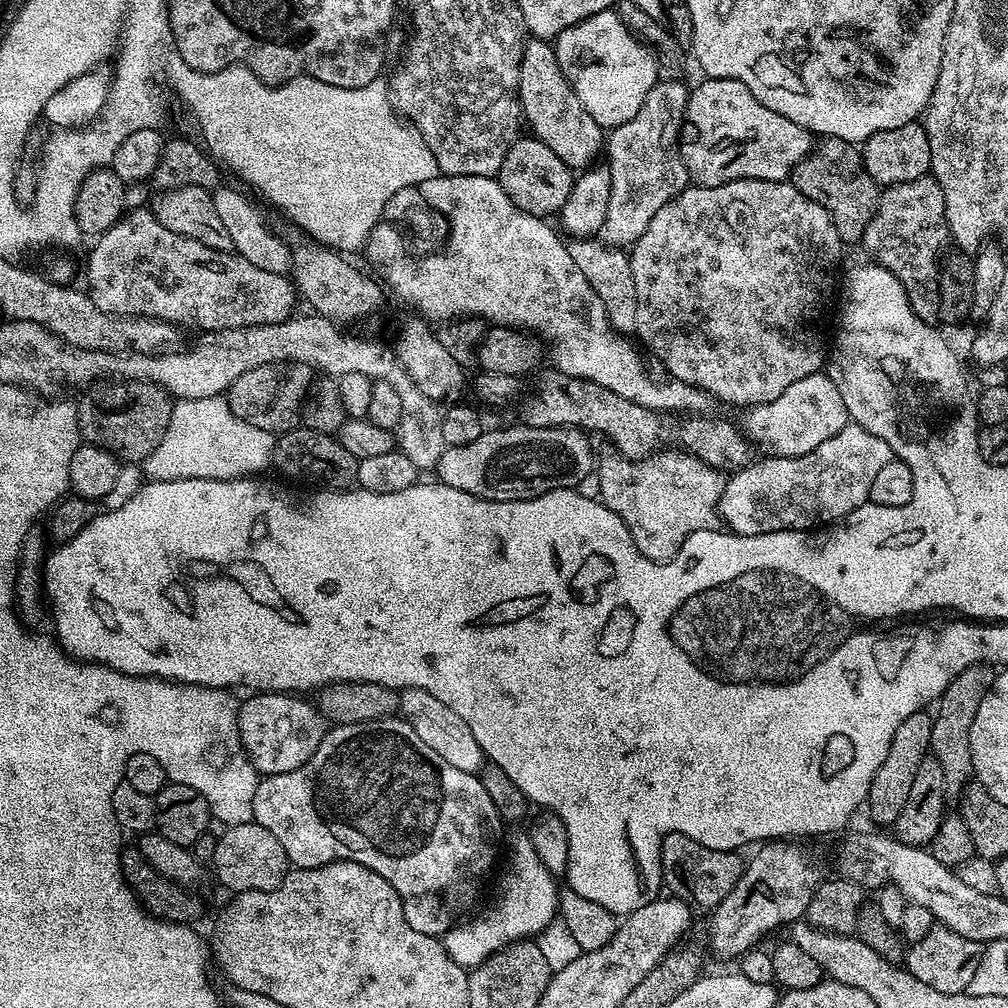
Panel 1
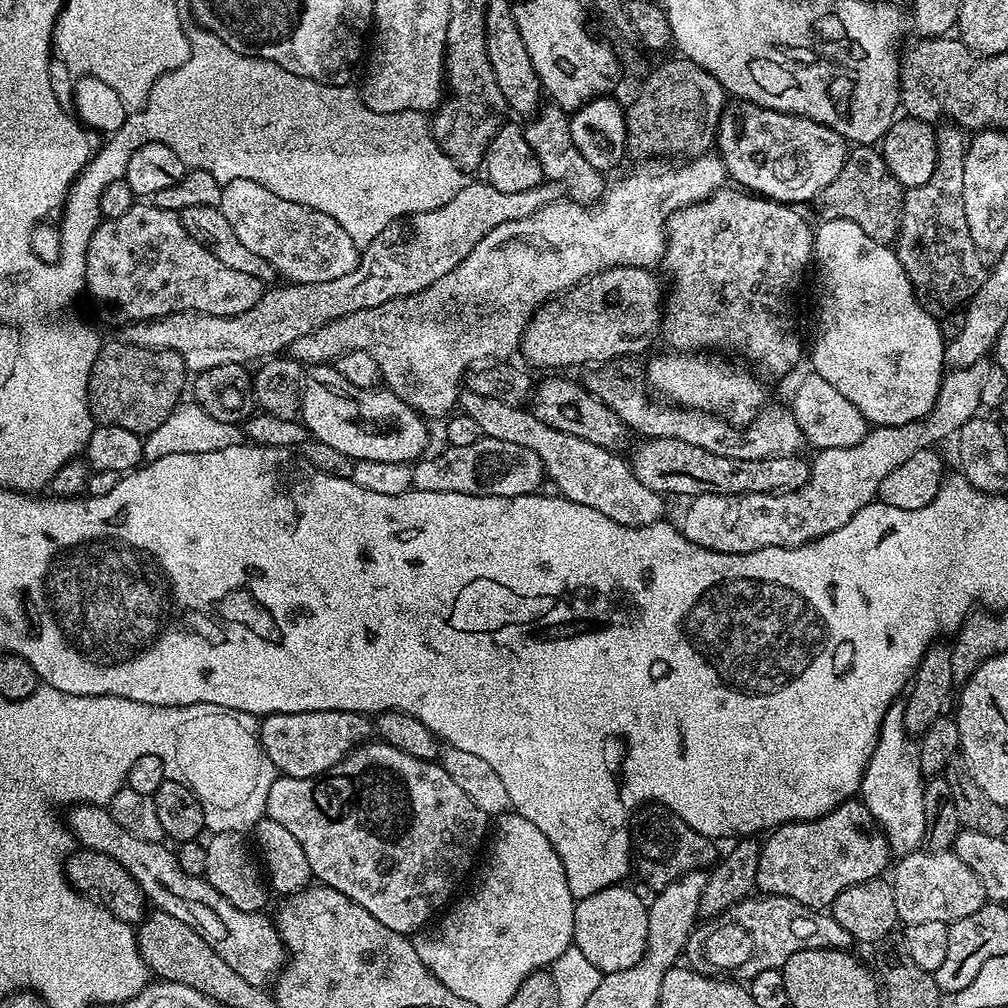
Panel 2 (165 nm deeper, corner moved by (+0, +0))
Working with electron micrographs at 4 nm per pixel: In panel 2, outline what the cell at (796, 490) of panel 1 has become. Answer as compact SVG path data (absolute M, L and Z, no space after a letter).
M981 362L972 364L969 368L955 368L949 371L944 377L944 381L940 383L940 394L936 399L936 406L931 412L927 413L923 418L914 418L909 422L905 422L902 426L876 426L873 427L862 438L862 442L858 442L858 446L846 446L845 448L822 448L815 453L816 457L811 457L810 467L808 470L808 480L798 490L783 492L747 492L741 496L719 496L713 492L705 492L693 499L692 504L684 512L684 524L682 523L682 531L685 539L690 542L702 546L706 550L714 550L715 552L729 552L730 554L742 554L743 552L753 552L754 550L762 550L770 546L783 546L783 548L797 548L800 544L811 544L813 540L830 534L834 530L838 530L838 526L846 526L846 522L850 522L850 518L854 518L854 514L858 514L858 510L862 510L867 504L873 503L877 499L880 487L882 486L882 478L886 478L886 474L890 474L890 470L898 470L898 466L902 466L902 462L908 461L912 455L918 454L918 450L923 448L931 448L939 445L939 440L955 437L956 433L966 422L970 422L973 416L981 411L983 400L982 392L986 384L987 376L990 368L987 363Z

